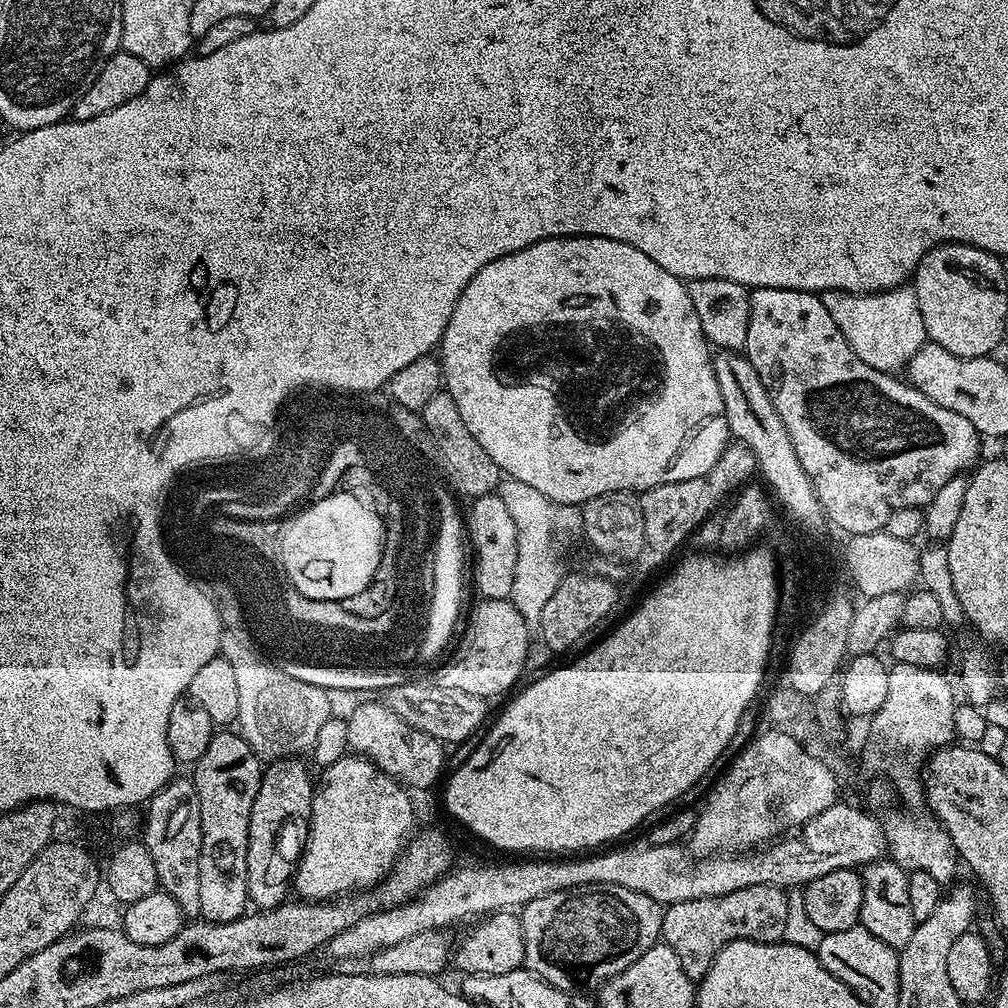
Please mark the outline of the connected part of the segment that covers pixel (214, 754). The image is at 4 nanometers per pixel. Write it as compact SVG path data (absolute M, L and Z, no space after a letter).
M220 730L213 735L210 746L206 746L206 754L198 758L193 772L196 773L191 773L190 779L198 790L198 810L202 818L202 854L198 862L198 883L202 901L200 916L209 924L234 922L250 908L246 886L246 846L250 834L250 810L258 794L262 761L239 731Z

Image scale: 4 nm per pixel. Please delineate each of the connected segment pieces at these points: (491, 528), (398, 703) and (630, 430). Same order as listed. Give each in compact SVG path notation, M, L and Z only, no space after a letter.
M499 494L475 497L471 504L468 516L466 512L466 532L473 542L474 588L485 600L507 600L514 586L514 562L518 562L518 530L514 518Z
M411 682L399 684L383 693L382 702L394 714L398 714L398 718L402 718L402 722L410 722L410 726L414 726L414 730L422 730L422 734L430 734L430 738L448 746L470 739L476 731L479 733L485 727L486 721L489 719L489 701L485 697L478 694L452 692L448 688L439 687L432 682L429 684L411 684Z
M601 236L546 238L482 266L482 270L470 278L466 290L462 290L438 345L443 387L458 405L458 414L462 416L462 422L466 422L466 430L474 434L478 446L490 454L501 473L518 482L526 482L526 486L534 486L538 494L546 494L546 498L554 502L577 506L583 506L590 498L598 498L598 494L639 494L666 482L705 476L710 466L718 462L730 443L730 433L724 417L722 390L718 390L718 378L714 378L712 358L709 342L702 334L702 322L698 322L694 302L690 302L687 283L670 274L670 270L662 270L662 266L646 258L642 250Z

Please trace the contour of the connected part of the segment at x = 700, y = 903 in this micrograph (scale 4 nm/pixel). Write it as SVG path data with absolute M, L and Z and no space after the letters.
M763 884L734 890L725 896L711 896L708 900L688 900L679 909L684 924L676 924L675 907L665 907L663 943L678 954L685 974L699 982L710 970L717 954L730 942L756 940L760 944L775 944L783 941L788 928L788 896L783 888Z

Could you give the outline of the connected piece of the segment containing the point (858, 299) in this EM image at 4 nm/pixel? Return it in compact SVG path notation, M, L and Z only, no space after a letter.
M910 286L891 288L885 292L826 292L822 296L830 318L838 322L838 330L850 342L854 354L879 372L896 374L926 343L922 310L918 310L916 291Z

